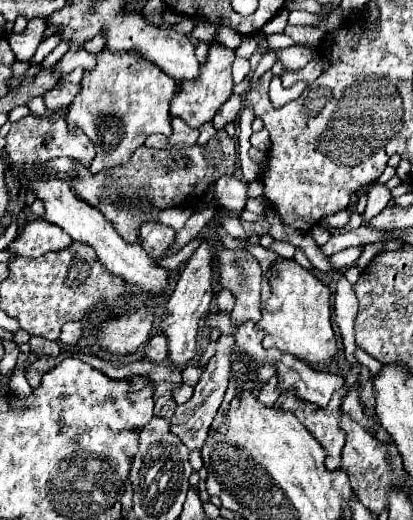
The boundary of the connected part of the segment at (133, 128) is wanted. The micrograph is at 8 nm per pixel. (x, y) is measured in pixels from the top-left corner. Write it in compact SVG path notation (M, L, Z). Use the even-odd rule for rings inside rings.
M100 52L96 66L84 72L82 90L70 102L66 112L68 128L80 128L96 148L90 174L124 164L150 134L158 132L170 136L170 102L178 90L180 84L174 78L136 52Z

